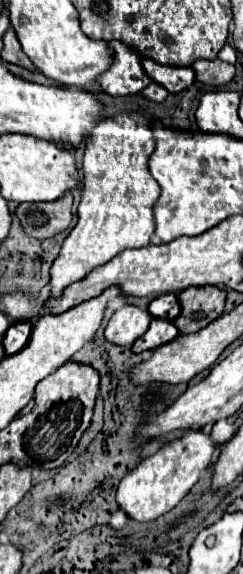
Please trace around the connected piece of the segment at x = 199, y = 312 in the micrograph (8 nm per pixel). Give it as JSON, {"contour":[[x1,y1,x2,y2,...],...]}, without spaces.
{"contour":[[192,286,178,294,178,302,180,316,174,320,174,326,180,330,180,334,194,334,224,312,226,292,216,286]]}

